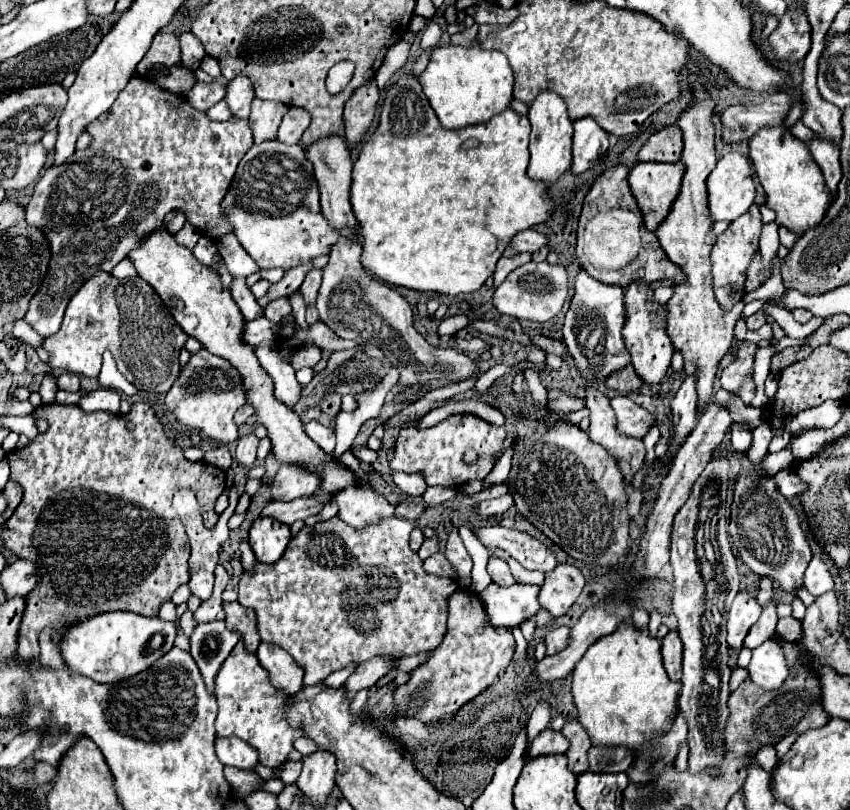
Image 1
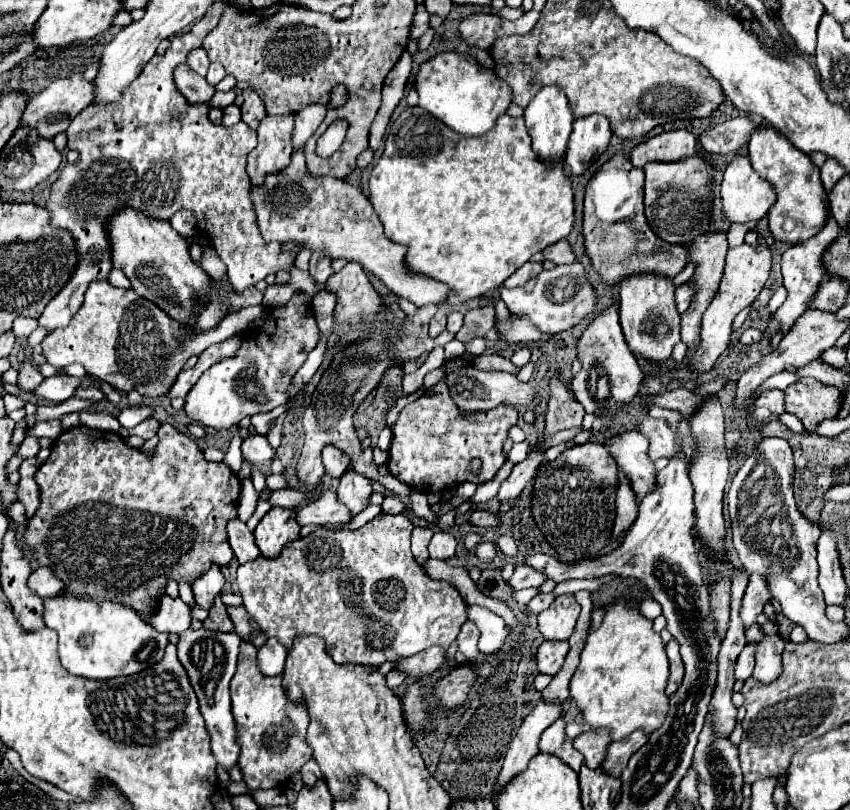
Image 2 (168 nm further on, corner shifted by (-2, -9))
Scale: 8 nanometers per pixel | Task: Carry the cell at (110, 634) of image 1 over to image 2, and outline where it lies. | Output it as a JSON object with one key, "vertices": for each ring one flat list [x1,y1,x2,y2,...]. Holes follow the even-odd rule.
{"vertices":[[52,596,44,600,44,622,58,632,58,654,62,666,88,680,110,680,130,676,158,664,164,658,168,634,156,632,136,612,122,604,96,604,84,598]]}

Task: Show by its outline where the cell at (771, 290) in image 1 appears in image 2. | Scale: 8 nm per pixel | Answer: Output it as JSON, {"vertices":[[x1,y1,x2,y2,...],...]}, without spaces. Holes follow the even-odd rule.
{"vertices":[[764,390,764,392,756,398,754,406,766,406,766,408,770,408,770,412,772,412,776,418,780,418,782,414,786,414,786,412,784,412,784,392,782,392,782,390]]}

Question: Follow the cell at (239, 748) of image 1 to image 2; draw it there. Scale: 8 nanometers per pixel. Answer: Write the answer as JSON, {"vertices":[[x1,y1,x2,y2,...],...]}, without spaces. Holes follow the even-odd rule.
{"vertices":[[204,628,182,632,178,642,178,658,190,676,190,682,200,702,200,712,212,736,212,754,224,770,234,768,240,756,240,748,234,742,236,732,230,712,230,690,228,690,230,680,236,672,236,656,240,642,242,642,240,636,234,632,210,632]]}

